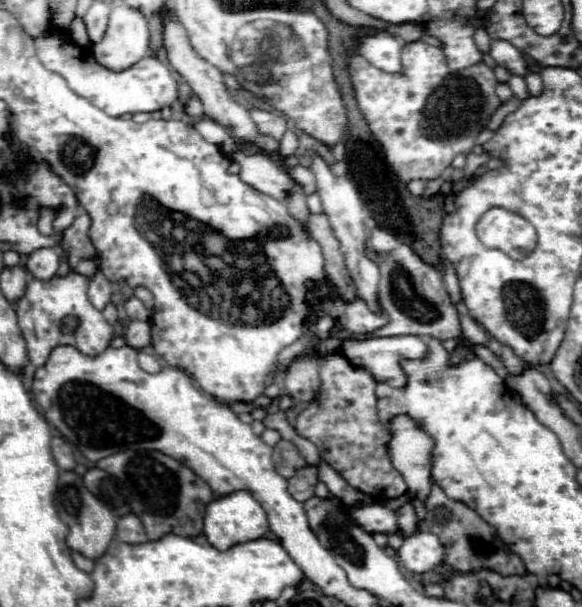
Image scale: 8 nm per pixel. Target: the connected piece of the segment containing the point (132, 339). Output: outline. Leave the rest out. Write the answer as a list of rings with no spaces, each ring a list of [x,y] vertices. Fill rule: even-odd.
[[[130,321],[126,331],[126,343],[134,349],[142,349],[150,343],[150,323],[148,321]]]

